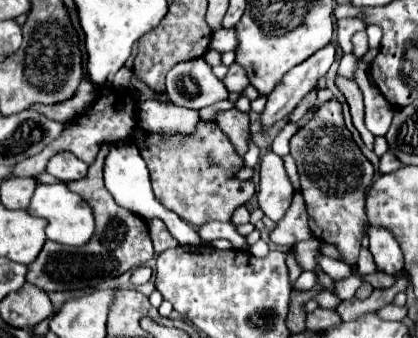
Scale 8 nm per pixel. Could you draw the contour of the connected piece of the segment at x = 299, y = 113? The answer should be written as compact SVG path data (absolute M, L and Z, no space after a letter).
M313 89L297 105L292 114L290 114L288 121L291 123L298 122L301 118L303 118L306 115L306 113L310 109L315 107L316 100L317 100L317 90Z

